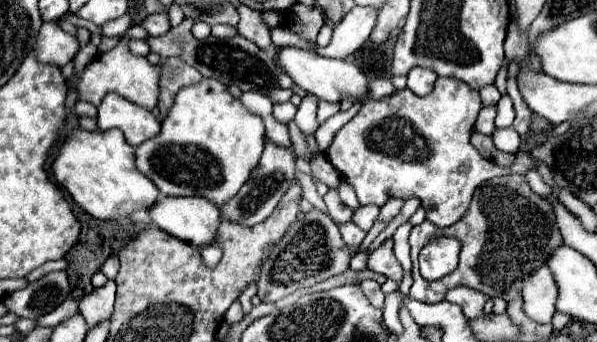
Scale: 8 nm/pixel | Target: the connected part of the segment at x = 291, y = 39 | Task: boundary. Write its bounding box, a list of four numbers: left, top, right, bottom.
[272,25,306,49]

